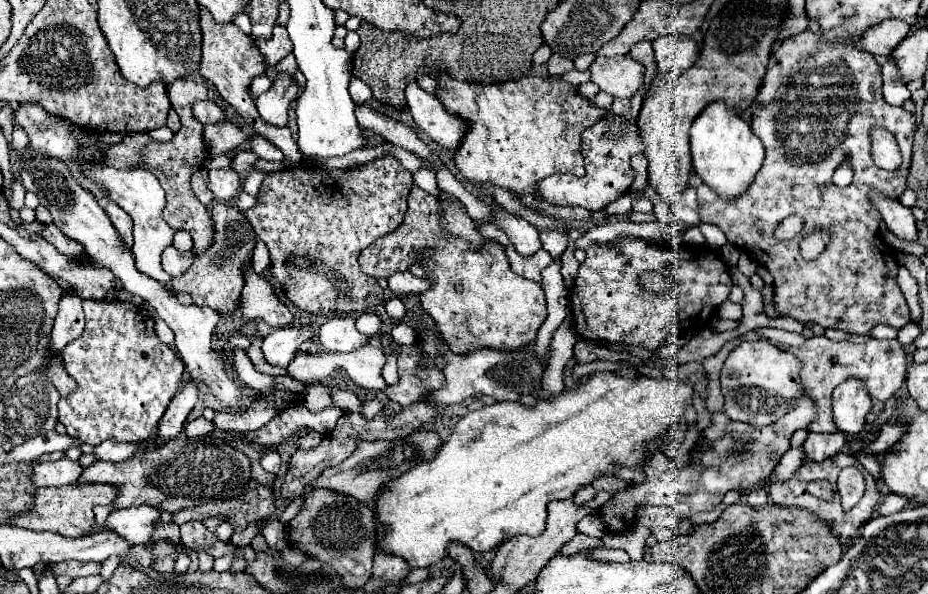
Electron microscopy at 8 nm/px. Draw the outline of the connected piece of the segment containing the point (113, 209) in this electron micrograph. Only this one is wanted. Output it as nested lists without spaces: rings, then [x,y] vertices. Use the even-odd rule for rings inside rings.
[[[108,203],[106,213],[108,213],[112,225],[118,229],[118,233],[122,233],[122,239],[128,245],[132,245],[132,221],[130,221],[130,215],[124,209],[120,209],[118,205],[114,205],[114,203]]]

